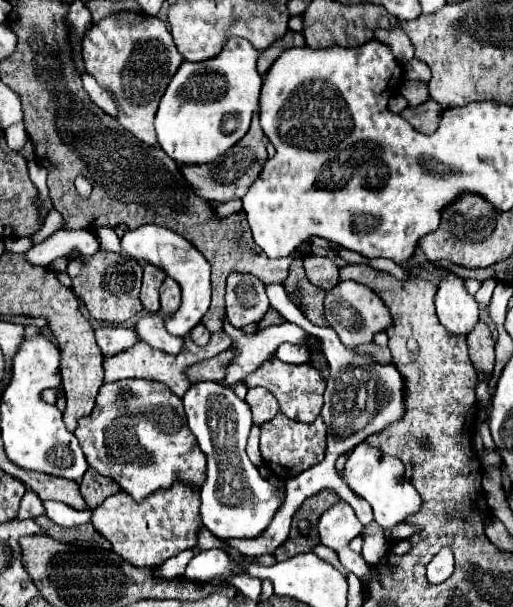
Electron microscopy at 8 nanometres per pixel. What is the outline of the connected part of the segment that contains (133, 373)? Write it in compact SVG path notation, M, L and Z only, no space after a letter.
M218 333L218 335L212 335L210 343L204 345L204 347L198 347L190 337L184 337L186 339L186 349L178 355L168 355L168 353L162 353L146 343L138 343L134 345L130 351L122 351L118 353L116 357L110 357L110 359L104 359L104 371L106 371L106 377L104 381L110 383L110 381L120 381L120 379L128 379L128 377L140 377L140 379L152 379L152 381L160 381L164 385L168 385L178 397L182 397L186 393L186 387L190 387L190 381L184 377L184 369L198 363L198 361L204 361L204 359L210 359L222 351L226 351L230 347L230 337L226 333Z

